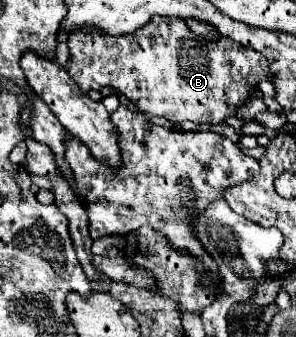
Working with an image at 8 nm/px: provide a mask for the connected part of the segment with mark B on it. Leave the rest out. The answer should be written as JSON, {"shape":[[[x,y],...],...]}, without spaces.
{"shape":[[[152,17],[152,19],[150,19],[144,27],[140,27],[138,31],[128,33],[128,35],[116,35],[116,37],[106,35],[104,31],[98,31],[98,29],[94,29],[94,27],[82,27],[82,29],[78,29],[78,31],[70,33],[68,45],[70,45],[70,59],[68,59],[66,71],[70,73],[70,77],[74,79],[74,83],[76,83],[84,93],[88,93],[88,91],[92,91],[92,89],[94,89],[94,91],[100,91],[100,89],[104,89],[104,87],[118,89],[118,91],[120,91],[124,97],[128,97],[142,113],[150,113],[152,117],[164,117],[164,119],[168,119],[168,121],[172,121],[172,123],[194,121],[194,123],[204,123],[204,125],[222,125],[224,119],[230,117],[230,115],[234,115],[236,109],[238,109],[238,105],[244,103],[244,101],[252,95],[252,91],[256,89],[258,81],[260,81],[260,79],[268,79],[268,73],[270,73],[270,71],[268,71],[266,57],[264,57],[262,53],[258,53],[258,51],[254,51],[254,49],[250,49],[250,47],[242,47],[242,45],[238,45],[238,43],[234,43],[232,39],[226,39],[226,37],[220,37],[218,43],[206,43],[204,39],[198,39],[198,37],[186,27],[186,23],[184,23],[182,19],[174,19],[174,17]]]}

